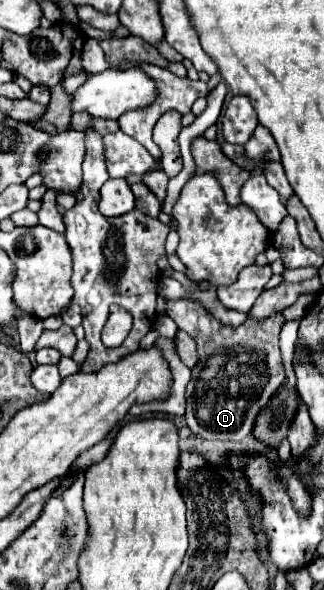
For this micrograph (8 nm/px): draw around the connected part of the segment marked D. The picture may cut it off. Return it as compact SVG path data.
M187 298L169 300L165 314L197 342L199 362L191 370L191 382L187 386L187 426L195 436L205 440L243 440L251 434L259 410L285 380L279 350L279 332L285 324L283 314L273 314L265 320L247 320L231 328L219 324L207 310Z

